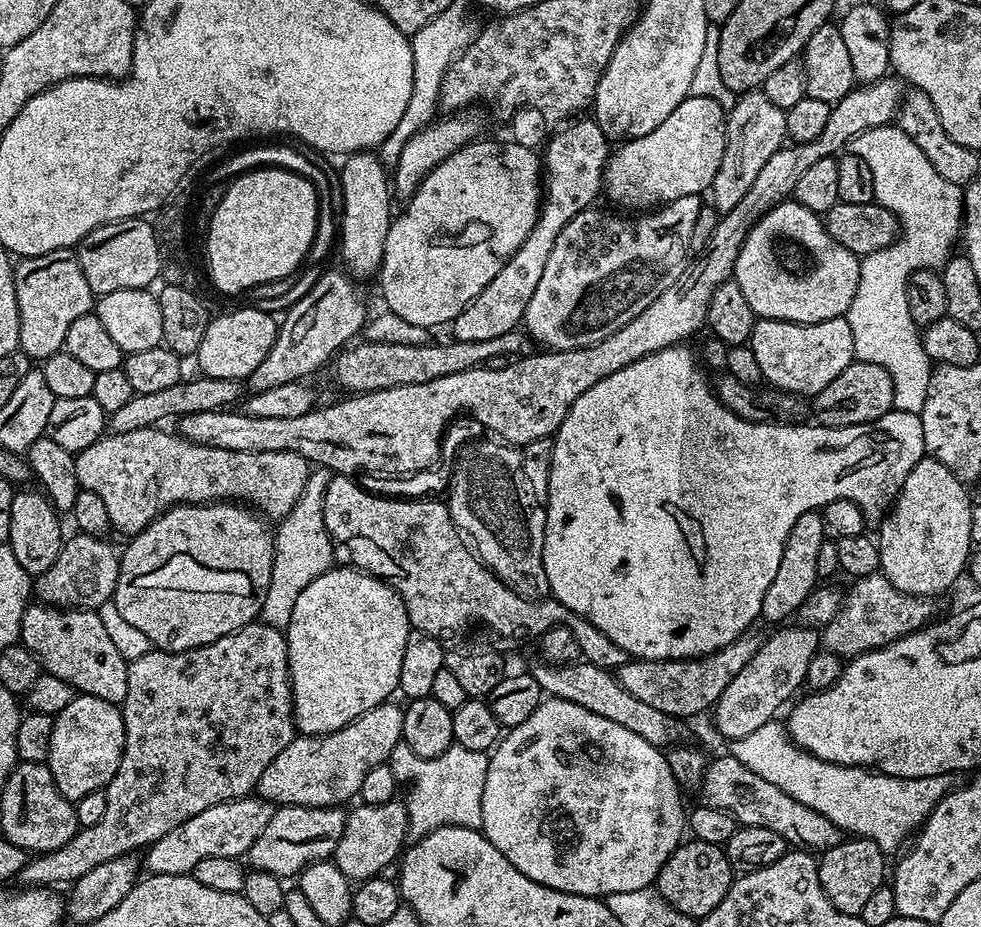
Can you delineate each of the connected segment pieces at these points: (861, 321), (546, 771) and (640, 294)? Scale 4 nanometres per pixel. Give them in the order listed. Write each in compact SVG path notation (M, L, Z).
M885 126L866 130L858 134L847 147L848 152L858 154L870 166L874 180L880 180L880 196L875 203L896 215L900 223L900 235L888 248L863 257L858 274L858 290L854 290L854 302L848 307L847 321L850 334L854 334L854 357L862 362L872 362L882 366L894 378L893 409L897 412L915 412L919 414L924 405L925 373L912 372L920 363L925 363L923 343L918 339L918 326L910 318L910 306L906 302L908 278L924 268L943 269L949 256L953 255L952 243L959 241L964 226L964 194L962 188L954 182L948 182L931 166L926 155L914 144L900 127Z
M544 698L534 710L534 714L526 718L526 722L507 729L501 735L488 757L486 786L482 790L482 831L484 837L508 859L510 866L522 870L526 878L554 890L579 896L606 898L610 894L623 894L625 890L642 890L655 885L666 858L674 854L674 850L680 847L686 836L686 807L684 808L684 800L680 795L682 789L672 776L667 755L650 742L646 742L646 738L638 738L634 730L626 730L626 726L618 726L618 722L610 722L610 718L602 718L602 714L586 710L586 706Z
M687 196L647 214L637 215L640 217L636 221L619 220L608 212L596 212L597 209L591 207L566 222L562 234L558 234L554 242L554 250L550 250L542 278L530 297L530 306L526 306L522 324L529 337L537 345L544 344L540 346L554 352L578 350L610 338L614 330L622 330L626 322L638 318L638 314L642 314L642 310L646 310L662 290L670 290L670 286L678 282L688 267L690 234L694 231L694 222L698 222L701 207L700 196Z

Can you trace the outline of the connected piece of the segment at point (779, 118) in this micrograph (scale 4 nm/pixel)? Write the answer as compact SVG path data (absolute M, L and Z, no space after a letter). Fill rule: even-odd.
M760 90L743 93L734 107L726 112L726 150L722 150L722 166L718 166L718 174L714 174L710 189L710 204L717 212L723 214L734 210L750 191L754 178L758 178L758 170L766 166L770 154L784 147L788 134L784 114L785 109L774 106L774 102L767 100Z

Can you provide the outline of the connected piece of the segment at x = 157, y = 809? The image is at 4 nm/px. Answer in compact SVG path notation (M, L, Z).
M253 622L234 630L234 634L226 634L226 638L218 638L218 642L210 642L206 646L198 646L181 652L161 652L151 650L137 660L131 661L128 666L128 681L126 682L126 698L122 705L124 714L124 753L120 759L118 770L114 778L109 782L106 795L106 810L102 818L94 822L94 826L81 828L62 846L53 852L41 852L33 855L28 863L20 871L18 880L25 888L52 888L65 884L71 886L76 883L82 874L94 870L94 866L102 866L102 862L110 862L119 856L125 856L127 852L137 853L147 849L162 834L170 834L174 826L182 826L194 814L202 814L202 810L210 810L210 806L221 804L227 800L241 800L244 796L251 796L256 792L256 783L262 778L262 773L290 742L296 739L296 721L292 718L292 684L290 683L290 670L288 669L288 637L283 631L263 622Z

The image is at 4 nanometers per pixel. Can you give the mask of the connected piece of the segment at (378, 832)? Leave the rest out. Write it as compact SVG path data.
M391 800L385 804L357 803L346 818L346 830L342 830L342 838L336 847L334 863L342 874L346 874L353 882L371 880L385 871L388 863L395 861L405 847L408 830L408 811L399 800Z

